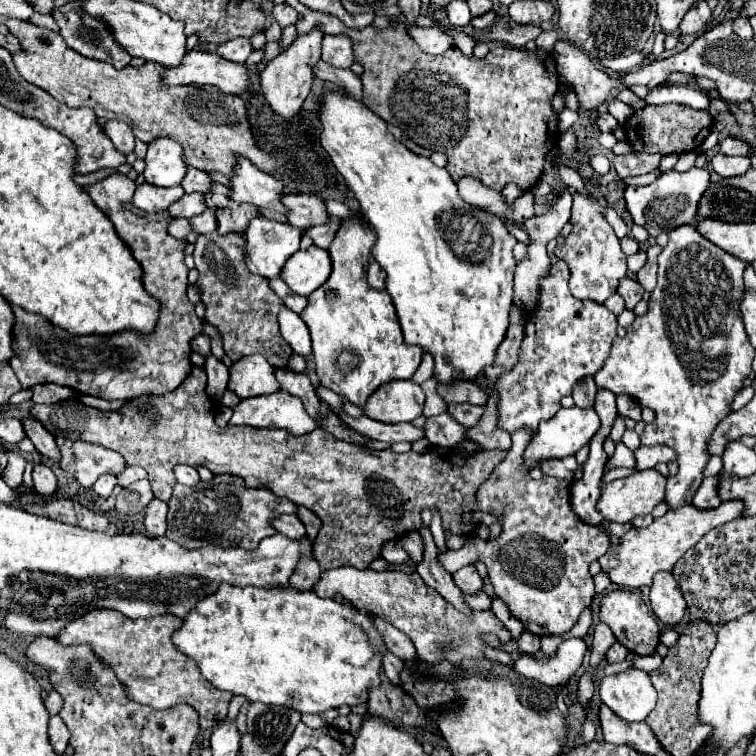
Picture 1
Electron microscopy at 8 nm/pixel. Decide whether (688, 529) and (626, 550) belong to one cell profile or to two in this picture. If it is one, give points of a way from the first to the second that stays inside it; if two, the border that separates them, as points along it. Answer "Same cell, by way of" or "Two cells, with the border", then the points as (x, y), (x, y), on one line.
Same cell, by way of (638, 544)

